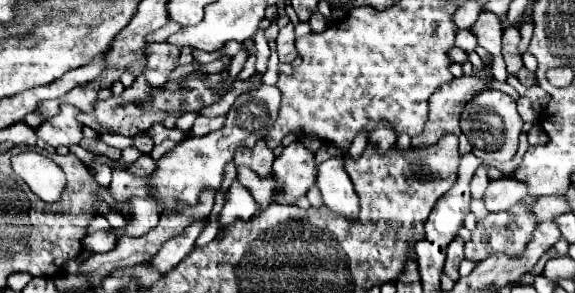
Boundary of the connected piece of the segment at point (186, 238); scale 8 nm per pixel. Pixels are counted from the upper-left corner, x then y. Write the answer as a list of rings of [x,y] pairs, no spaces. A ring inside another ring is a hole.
[[[199,219],[199,221],[193,221],[189,227],[185,227],[185,231],[169,241],[163,243],[163,247],[159,249],[159,253],[151,259],[153,261],[153,267],[159,271],[159,273],[169,273],[185,255],[189,255],[193,251],[193,245],[195,245],[195,239],[199,237],[199,233],[203,231],[203,227],[207,225],[205,219]]]

